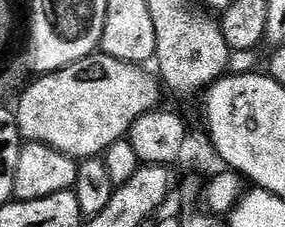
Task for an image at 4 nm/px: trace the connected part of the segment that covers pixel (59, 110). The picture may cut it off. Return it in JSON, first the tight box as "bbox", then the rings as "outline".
{"bbox":[17,51,161,159],"outline":[[[96,51],[77,63],[58,69],[56,73],[42,74],[35,79],[39,81],[32,80],[28,84],[17,102],[19,136],[24,142],[36,141],[76,159],[99,157],[113,143],[124,140],[141,115],[156,112],[160,108],[161,81],[152,70],[151,73],[143,65],[113,59],[108,53]]]}

